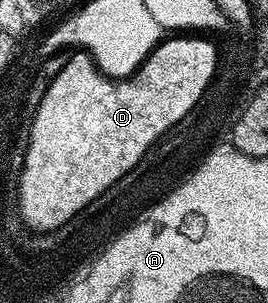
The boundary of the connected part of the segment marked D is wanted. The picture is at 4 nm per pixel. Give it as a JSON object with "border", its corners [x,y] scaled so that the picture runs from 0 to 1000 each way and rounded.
{"border":[[[754,119],[623,122],[578,152],[504,244],[433,271],[388,264],[381,248],[354,251],[351,205],[332,178],[265,175],[276,182],[246,191],[239,224],[194,257],[112,403],[104,554],[60,614],[60,644],[75,653],[78,693],[97,693],[97,723],[127,733],[127,746],[216,746],[216,733],[261,719],[321,653],[351,653],[396,601],[425,614],[437,607],[425,587],[448,597],[500,561],[545,518],[530,482],[545,482],[604,416],[634,416],[634,403],[649,403],[649,389],[739,323],[739,297],[754,297],[754,271],[784,257],[784,218],[799,218],[799,178],[784,178],[795,145]]]}

